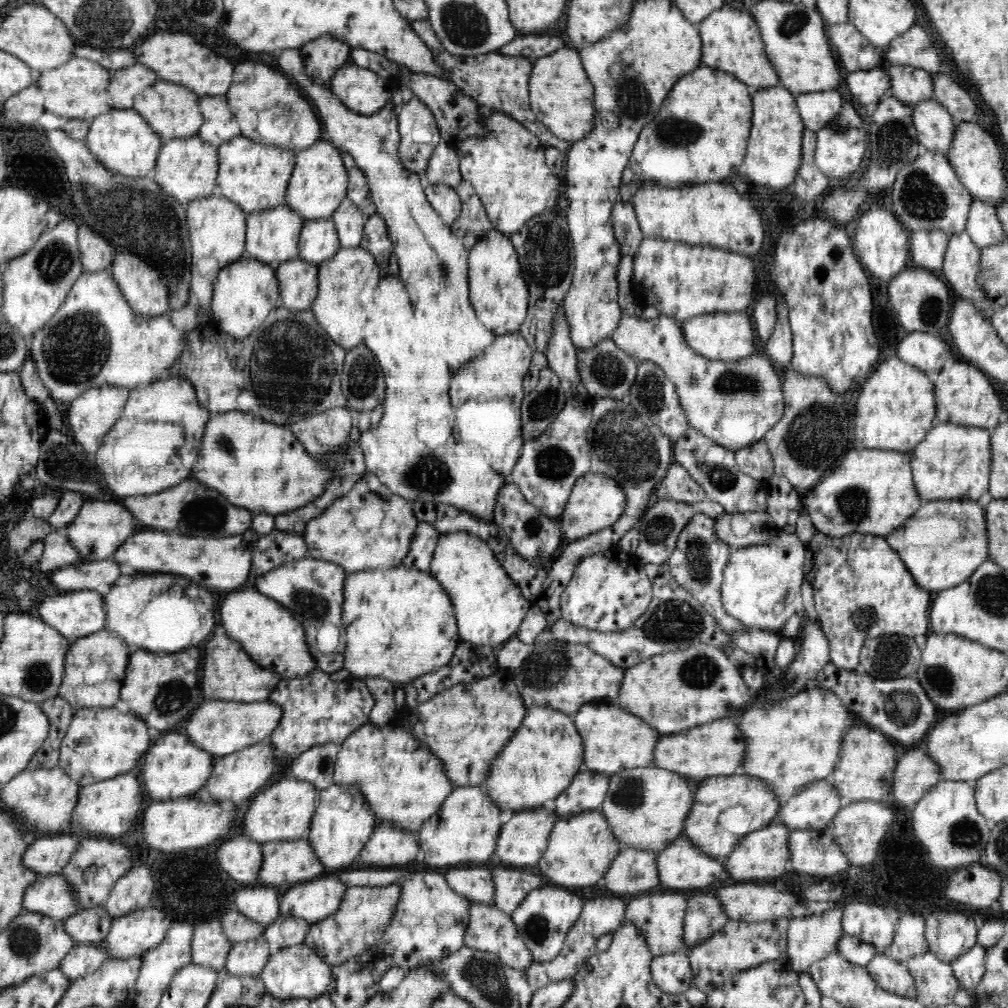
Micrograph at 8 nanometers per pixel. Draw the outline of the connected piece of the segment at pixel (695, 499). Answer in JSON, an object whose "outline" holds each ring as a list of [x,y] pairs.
{"outline":[[[677,462],[670,464],[664,480],[656,488],[658,498],[668,497],[686,504],[696,504],[707,499],[705,490]]]}

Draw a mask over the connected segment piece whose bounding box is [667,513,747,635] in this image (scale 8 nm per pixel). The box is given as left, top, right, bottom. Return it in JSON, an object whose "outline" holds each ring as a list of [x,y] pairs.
{"outline":[[[696,513],[687,521],[687,525],[679,534],[676,548],[667,560],[670,574],[675,582],[689,592],[729,635],[736,630],[746,630],[739,620],[730,616],[721,603],[721,584],[724,576],[724,568],[731,555],[732,549],[716,536],[715,519],[706,514]]]}

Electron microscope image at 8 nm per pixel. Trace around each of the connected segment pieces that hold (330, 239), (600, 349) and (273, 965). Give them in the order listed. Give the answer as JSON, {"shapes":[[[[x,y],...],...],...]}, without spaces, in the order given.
{"shapes":[[[[331,218],[305,221],[299,234],[299,258],[314,265],[330,260],[341,248]]],[[[611,338],[600,340],[595,348],[588,351],[576,349],[577,368],[582,379],[582,385],[588,389],[592,398],[611,398],[612,400],[625,400],[628,397],[630,388],[636,380],[638,363],[630,355],[618,349]]],[[[296,944],[290,948],[282,948],[276,954],[270,955],[264,968],[259,974],[265,991],[276,1001],[295,998],[316,998],[326,994],[331,979],[331,965],[321,959],[315,948],[308,948],[307,944]]]]}

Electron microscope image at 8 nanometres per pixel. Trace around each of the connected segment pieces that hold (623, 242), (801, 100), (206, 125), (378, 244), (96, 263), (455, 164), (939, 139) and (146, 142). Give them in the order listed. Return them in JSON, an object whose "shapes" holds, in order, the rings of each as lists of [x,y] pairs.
{"shapes":[[[[618,202],[612,208],[611,225],[622,256],[634,256],[645,238],[636,218],[633,204]]],[[[834,89],[800,94],[796,97],[795,103],[805,128],[816,132],[835,119],[837,112],[841,109],[843,99]]],[[[205,96],[199,100],[204,122],[199,136],[218,148],[223,142],[240,135],[239,124],[228,108],[226,96]]],[[[377,212],[366,216],[363,231],[361,247],[374,256],[382,273],[396,277],[398,263],[393,244],[388,238],[386,223]]],[[[86,226],[78,228],[77,239],[80,269],[90,273],[108,270],[117,252],[116,247],[102,235]]],[[[441,140],[428,159],[423,176],[432,185],[448,185],[455,189],[463,180],[456,147]]],[[[933,99],[917,102],[912,107],[913,123],[917,130],[919,144],[925,145],[928,151],[946,155],[955,135],[956,122],[952,115]]],[[[113,108],[110,112],[95,116],[89,121],[89,131],[84,140],[85,145],[102,166],[112,174],[132,178],[144,178],[152,173],[163,143],[146,119],[136,110]]]]}

